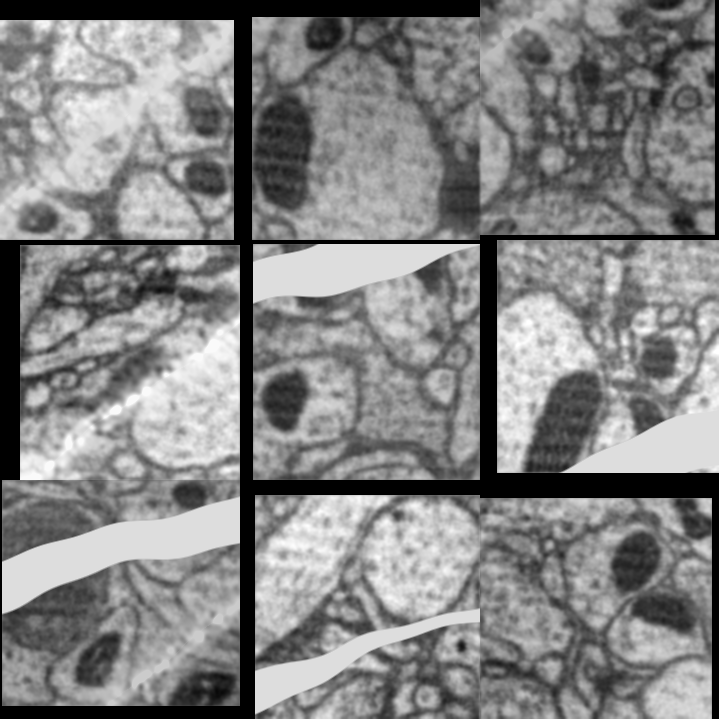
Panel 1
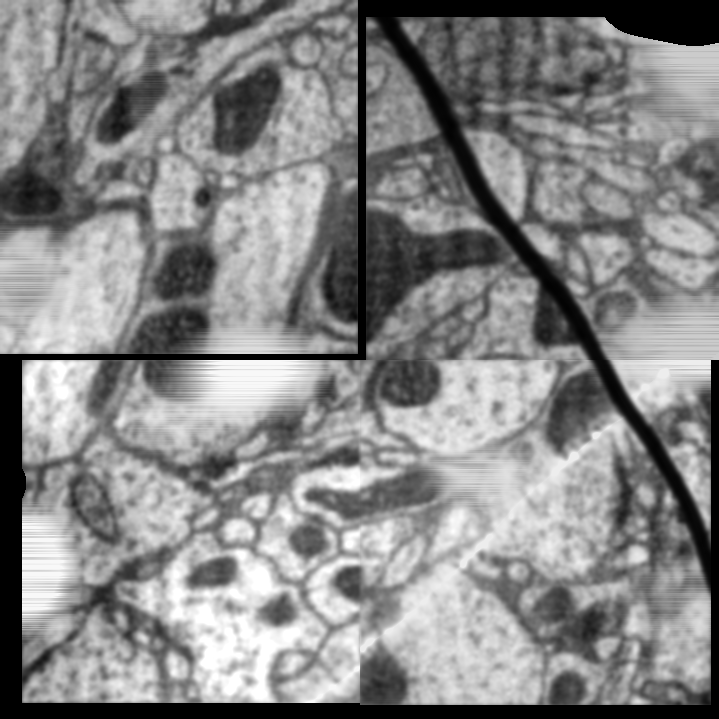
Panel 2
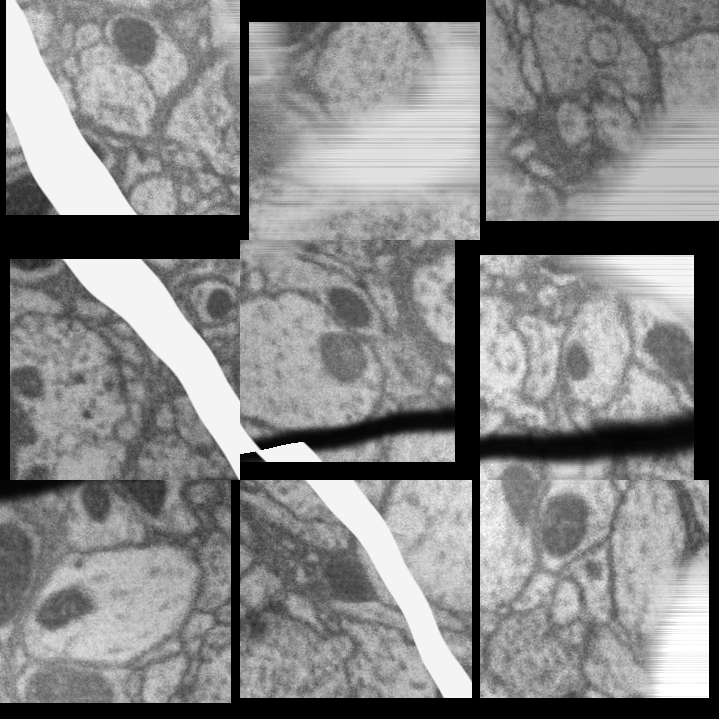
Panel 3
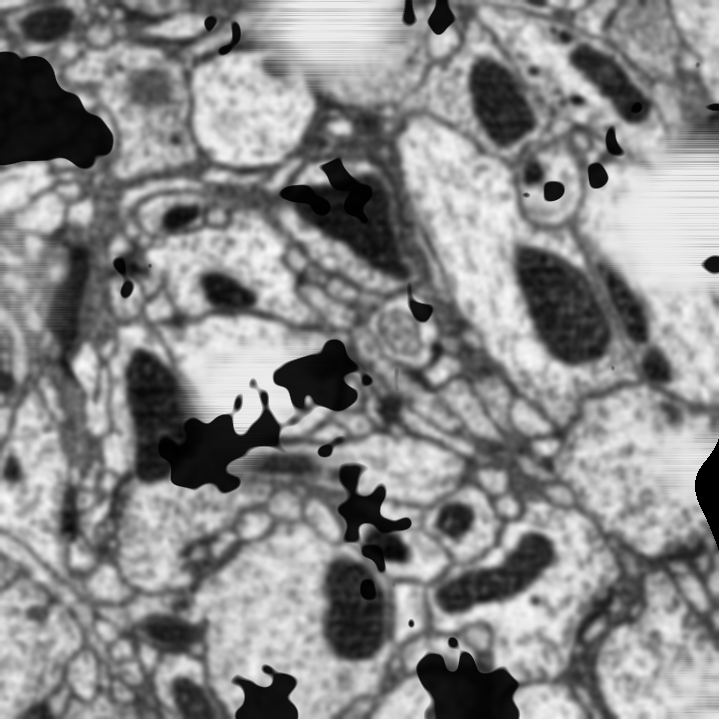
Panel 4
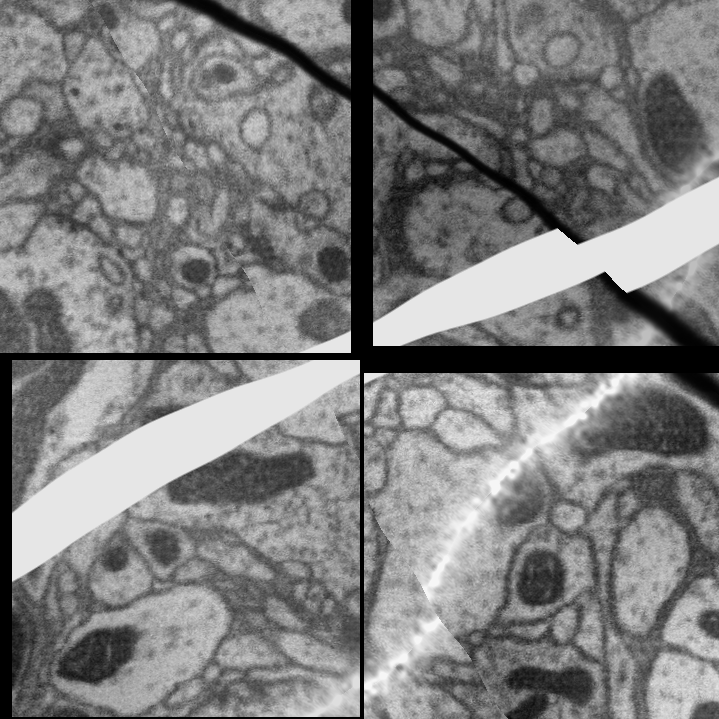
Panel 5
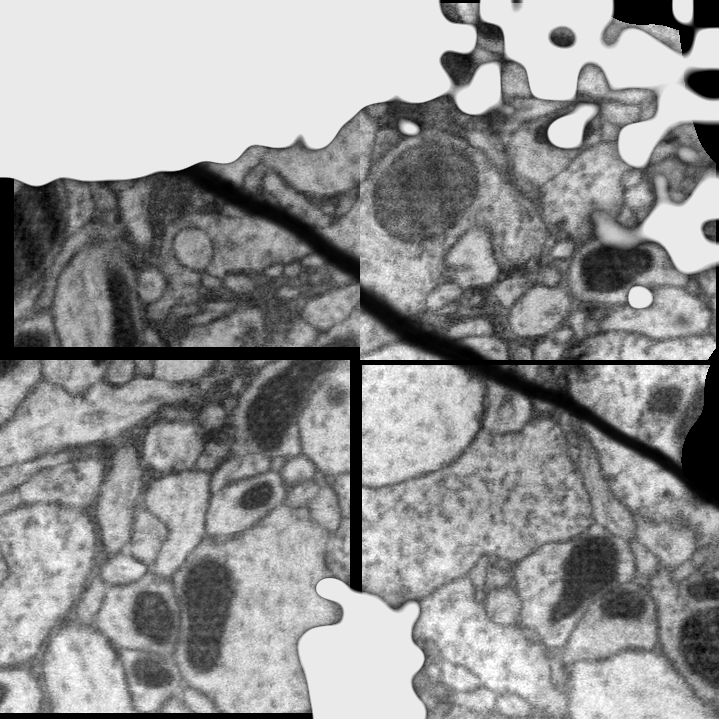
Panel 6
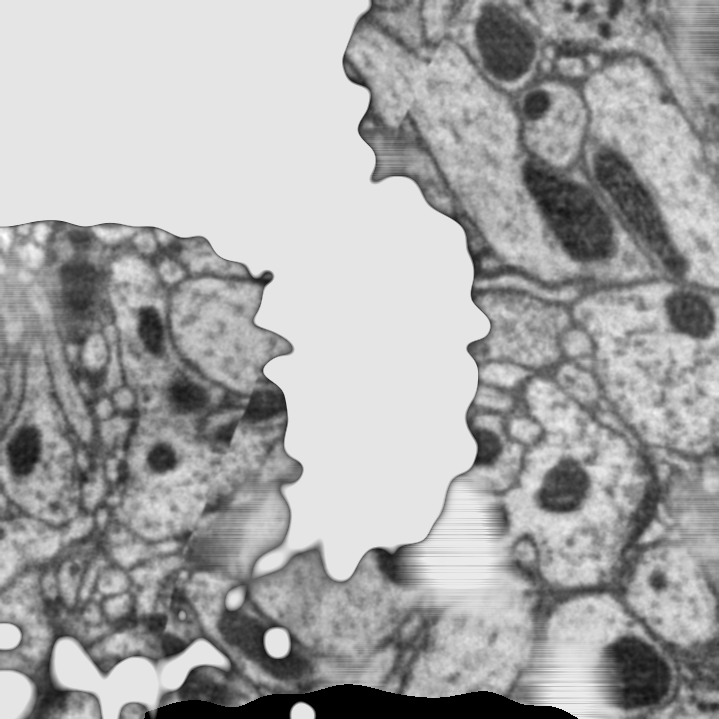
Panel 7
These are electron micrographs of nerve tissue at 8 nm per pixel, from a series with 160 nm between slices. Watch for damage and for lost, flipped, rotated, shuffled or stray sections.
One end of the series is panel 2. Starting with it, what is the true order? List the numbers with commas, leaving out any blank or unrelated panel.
2, 4, 7, 1, 6, 3, 5

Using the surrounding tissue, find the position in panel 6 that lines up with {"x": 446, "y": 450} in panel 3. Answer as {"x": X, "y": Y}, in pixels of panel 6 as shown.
{"x": 273, "y": 548}

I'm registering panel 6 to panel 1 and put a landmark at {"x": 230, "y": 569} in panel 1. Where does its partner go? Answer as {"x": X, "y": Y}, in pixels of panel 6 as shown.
{"x": 610, "y": 162}

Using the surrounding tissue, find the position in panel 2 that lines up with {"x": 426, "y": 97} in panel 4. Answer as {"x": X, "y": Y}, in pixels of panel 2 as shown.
{"x": 320, "y": 119}

